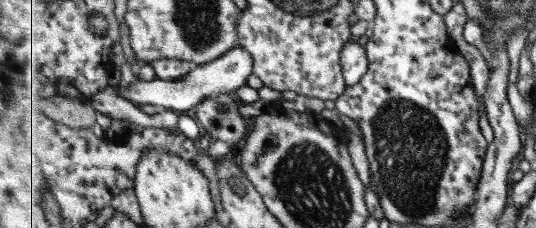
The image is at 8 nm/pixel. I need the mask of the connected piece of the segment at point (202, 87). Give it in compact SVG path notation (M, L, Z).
M241 46L225 53L223 57L216 61L206 62L195 66L189 74L186 74L181 80L163 80L157 79L147 82L139 79L131 81L127 88L120 89L120 95L131 102L142 104L152 104L158 109L167 109L171 111L187 111L199 106L201 101L206 98L221 93L233 93L237 88L245 86L249 76L254 74L255 61L253 55Z

